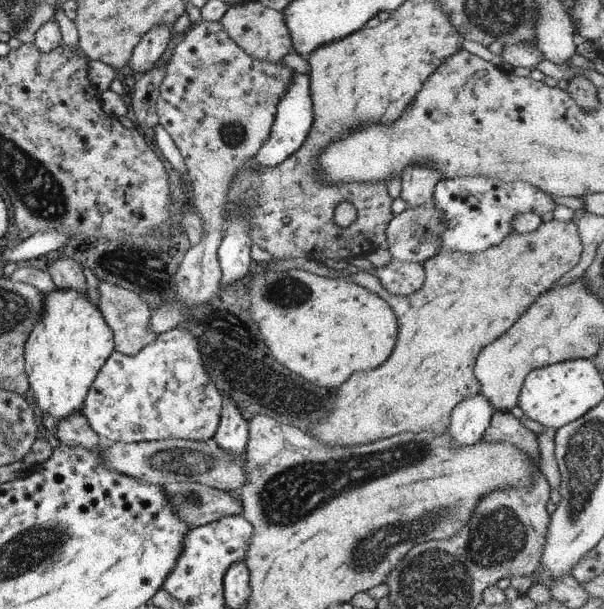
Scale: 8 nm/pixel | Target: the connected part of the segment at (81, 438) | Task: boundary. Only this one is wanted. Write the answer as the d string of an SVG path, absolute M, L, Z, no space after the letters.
M81 412L58 421L55 436L62 444L72 448L95 449L102 444L102 438L90 427L88 419Z

